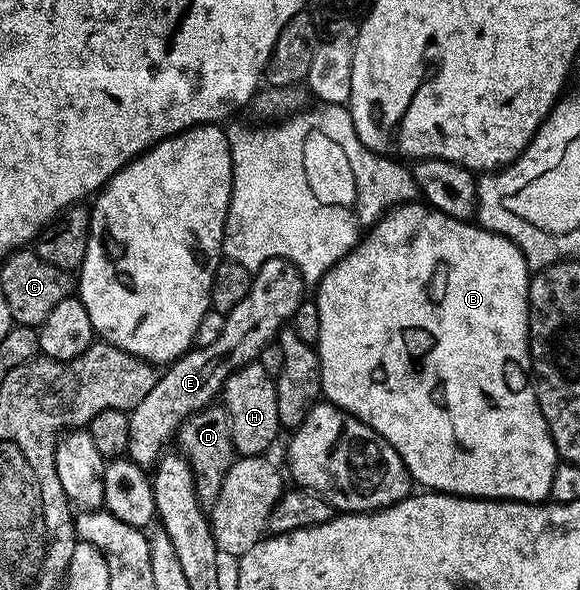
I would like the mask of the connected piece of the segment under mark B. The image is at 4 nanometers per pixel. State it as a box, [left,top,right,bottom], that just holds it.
[315,201,559,503]

